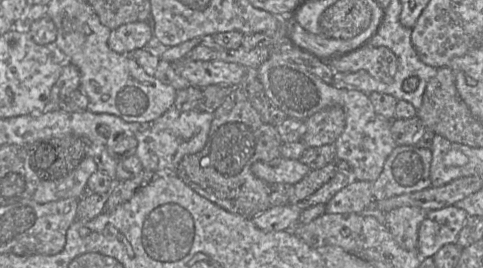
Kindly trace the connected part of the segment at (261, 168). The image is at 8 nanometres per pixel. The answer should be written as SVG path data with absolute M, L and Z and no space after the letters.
M278 157L270 161L253 163L251 172L270 185L280 183L294 185L310 172L310 168L301 163L300 160Z

